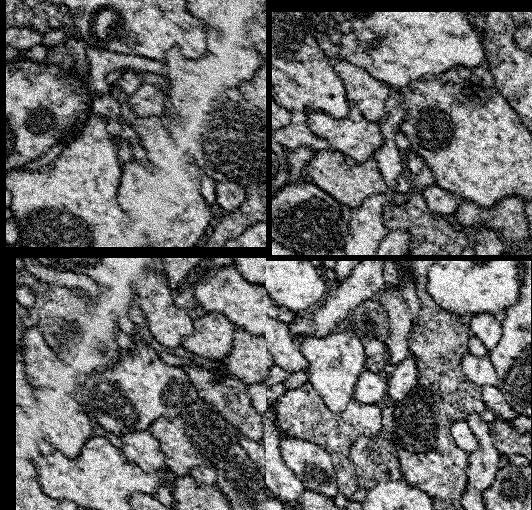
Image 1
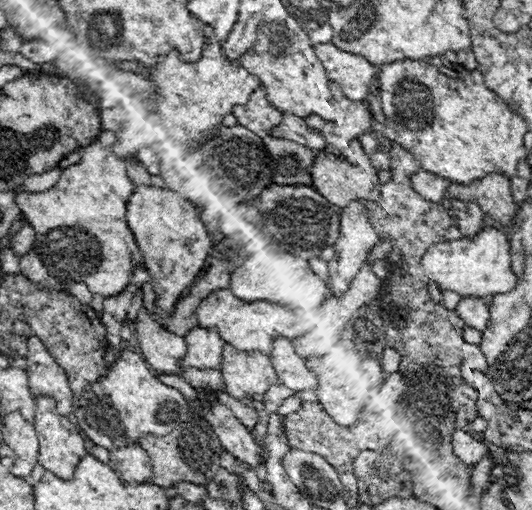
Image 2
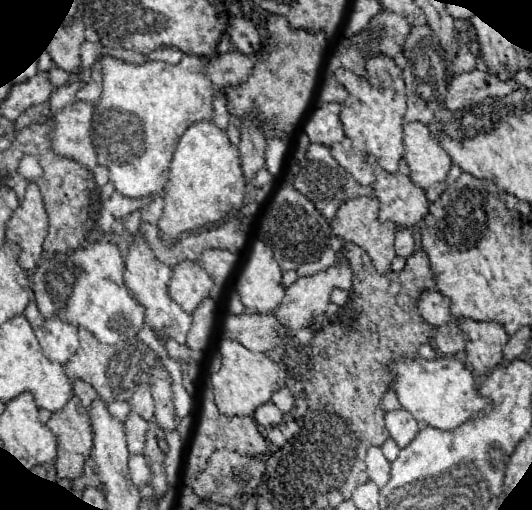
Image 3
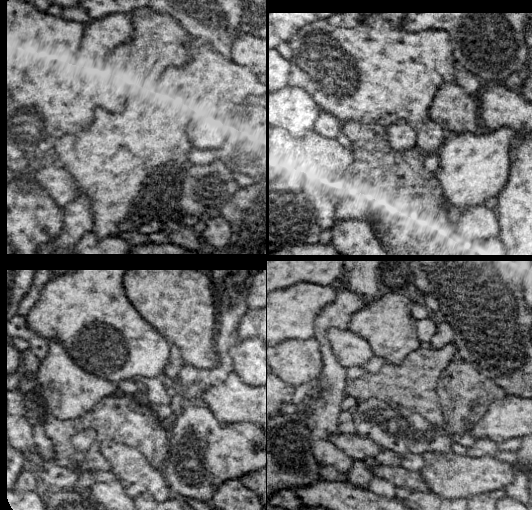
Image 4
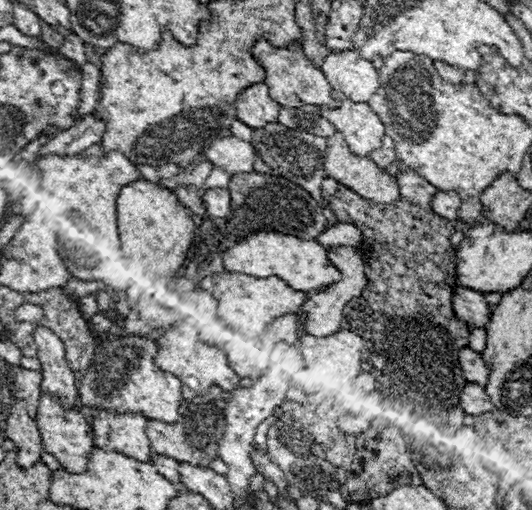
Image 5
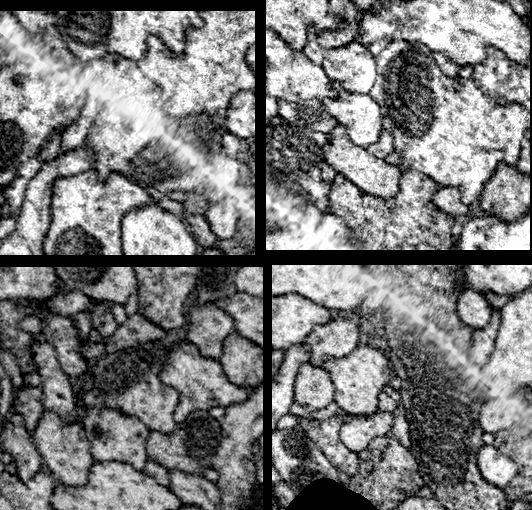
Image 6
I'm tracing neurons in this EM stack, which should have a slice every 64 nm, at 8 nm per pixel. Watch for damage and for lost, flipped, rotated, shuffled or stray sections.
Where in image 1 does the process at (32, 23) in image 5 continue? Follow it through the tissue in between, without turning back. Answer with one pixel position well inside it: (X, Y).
(22, 40)

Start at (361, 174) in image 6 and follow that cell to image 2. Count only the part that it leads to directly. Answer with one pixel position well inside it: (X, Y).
(332, 178)

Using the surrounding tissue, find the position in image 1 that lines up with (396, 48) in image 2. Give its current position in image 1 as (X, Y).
(414, 67)

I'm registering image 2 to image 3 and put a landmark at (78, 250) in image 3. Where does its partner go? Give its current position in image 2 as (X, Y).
(103, 371)

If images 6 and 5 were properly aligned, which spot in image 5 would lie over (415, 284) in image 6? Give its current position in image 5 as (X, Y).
(411, 274)

